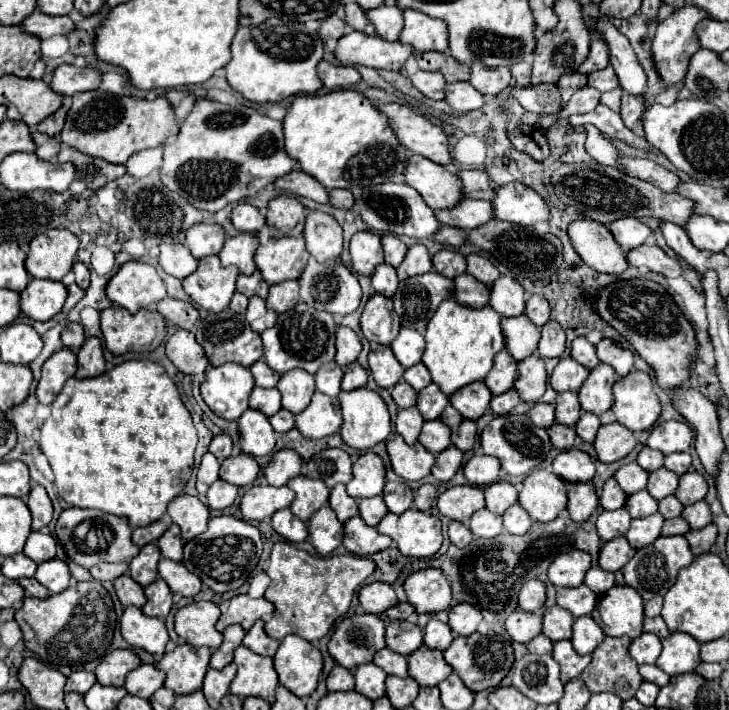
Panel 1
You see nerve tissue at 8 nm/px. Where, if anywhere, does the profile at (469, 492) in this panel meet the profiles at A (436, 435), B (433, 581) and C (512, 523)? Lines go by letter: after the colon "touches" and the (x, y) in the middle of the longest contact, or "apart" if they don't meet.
A: apart
B: apart
C: apart

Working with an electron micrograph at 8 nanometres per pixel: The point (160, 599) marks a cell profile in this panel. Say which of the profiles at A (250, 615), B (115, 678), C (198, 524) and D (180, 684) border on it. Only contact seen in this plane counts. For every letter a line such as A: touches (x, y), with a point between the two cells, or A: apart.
A: apart
B: apart
C: apart
D: apart

